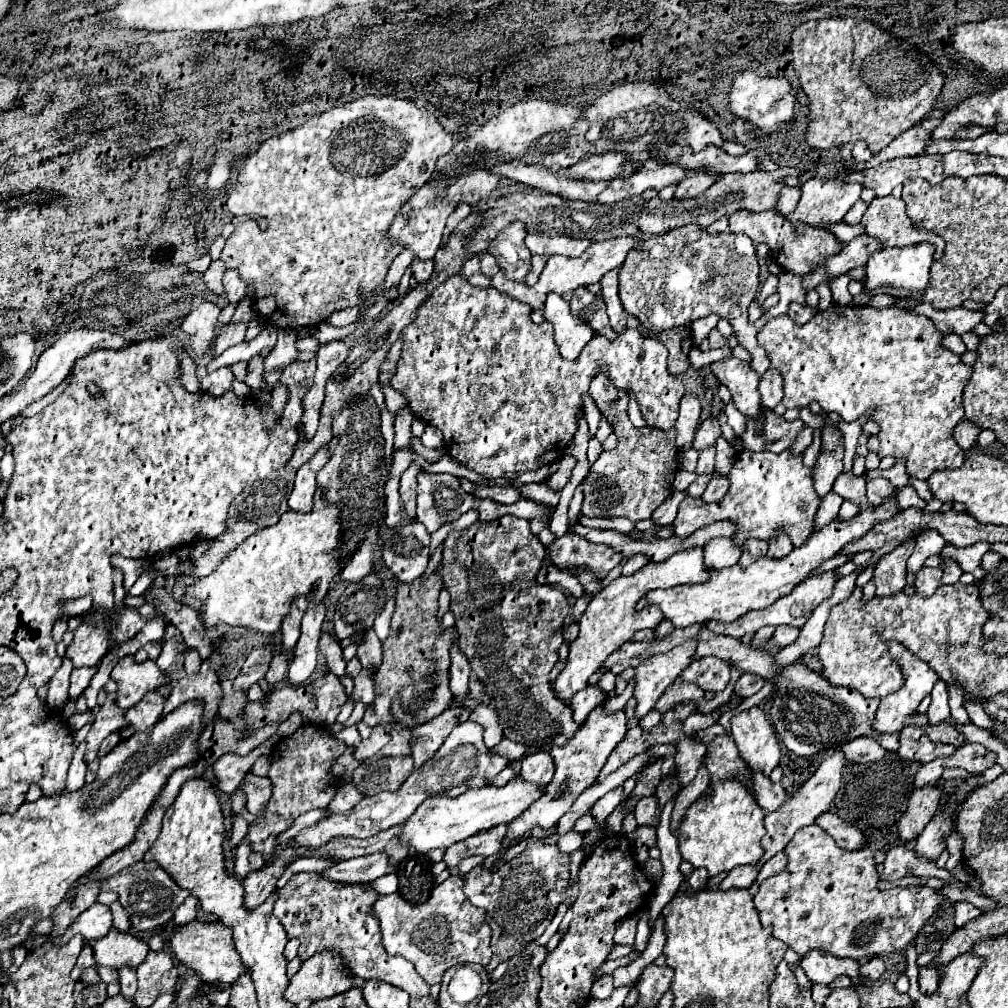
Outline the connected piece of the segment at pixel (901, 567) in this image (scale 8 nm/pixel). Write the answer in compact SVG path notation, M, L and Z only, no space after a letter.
M914 538L900 544L896 550L884 554L878 560L872 576L872 582L876 584L876 596L890 596L904 590L906 560L908 560L908 554L912 554L912 548L914 548Z

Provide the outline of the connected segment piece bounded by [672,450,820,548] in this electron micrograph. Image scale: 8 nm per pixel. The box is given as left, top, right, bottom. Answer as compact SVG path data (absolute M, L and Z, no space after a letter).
M748 450L740 452L732 472L728 474L730 488L726 498L720 502L705 503L701 497L686 496L678 508L678 516L674 520L674 534L680 538L690 536L694 530L704 528L717 521L730 520L736 524L736 534L732 540L742 546L748 538L768 540L776 530L784 530L792 546L798 548L806 542L806 538L814 530L814 514L820 504L820 496L812 486L812 468L802 464L802 456L790 456L788 450L780 454L752 454Z

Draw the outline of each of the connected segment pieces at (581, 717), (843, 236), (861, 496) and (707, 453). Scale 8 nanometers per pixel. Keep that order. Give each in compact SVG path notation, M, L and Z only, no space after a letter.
M592 684L592 686L586 686L584 690L580 690L572 702L568 704L574 712L574 720L576 722L584 722L588 718L588 714L606 700L606 694L598 690L598 684Z
M838 222L838 224L826 224L826 228L832 230L840 242L850 242L852 238L864 234L864 226L862 226L862 224L848 226L848 224L844 224L844 222Z
M852 472L838 474L838 478L834 482L834 492L844 496L846 500L858 504L860 512L870 508L870 502L866 500L866 480L864 480L864 476L854 476Z
M714 446L706 448L700 452L700 458L698 458L698 466L696 466L696 474L712 474L714 472L714 456L716 456L716 450Z

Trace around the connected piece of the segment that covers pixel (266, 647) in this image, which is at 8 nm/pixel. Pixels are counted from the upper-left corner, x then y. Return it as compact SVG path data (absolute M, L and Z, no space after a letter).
M264 642L264 644L254 646L254 650L248 654L240 674L234 678L232 688L244 692L244 688L250 688L254 682L264 678L270 668L270 660L272 660L272 646L270 644Z

